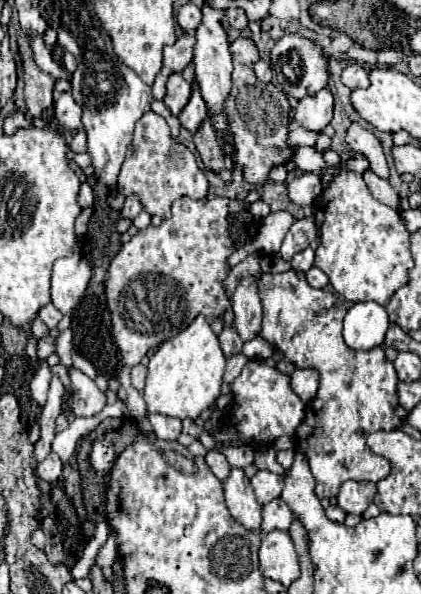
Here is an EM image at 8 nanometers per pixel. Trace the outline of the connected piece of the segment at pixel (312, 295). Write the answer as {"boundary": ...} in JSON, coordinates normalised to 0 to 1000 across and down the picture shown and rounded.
{"boundary":[[[679,455],[665,461],[622,461],[613,488],[627,519],[618,566],[708,620],[751,620],[760,626],[755,663],[727,680],[727,704],[703,724],[698,741],[708,758],[732,768],[751,805],[751,835],[798,835],[808,815],[822,808],[898,811],[917,805],[926,781],[917,771],[903,771],[869,754],[869,737],[884,727],[950,717],[950,704],[936,694],[945,680],[936,613],[917,606],[903,582],[874,593],[822,586],[822,576],[812,572],[817,508],[789,492],[741,485],[708,458]]]}

